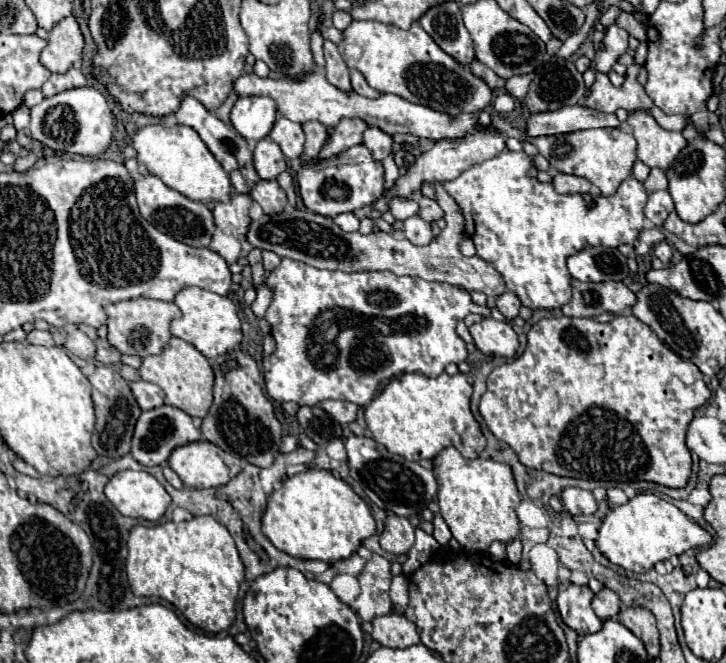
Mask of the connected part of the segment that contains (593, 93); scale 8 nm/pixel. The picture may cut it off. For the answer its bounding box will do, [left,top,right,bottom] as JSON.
[584,62,654,112]

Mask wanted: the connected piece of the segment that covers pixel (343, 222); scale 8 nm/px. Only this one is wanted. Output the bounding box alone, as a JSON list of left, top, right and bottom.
[334,212,360,232]

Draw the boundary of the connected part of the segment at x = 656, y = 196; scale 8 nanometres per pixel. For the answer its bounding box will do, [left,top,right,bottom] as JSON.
[646,192,674,226]

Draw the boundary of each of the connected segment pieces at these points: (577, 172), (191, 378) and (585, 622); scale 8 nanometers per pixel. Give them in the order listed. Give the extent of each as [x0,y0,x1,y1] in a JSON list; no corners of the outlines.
[[532,130,636,196],[140,338,214,418],[556,584,602,636]]

